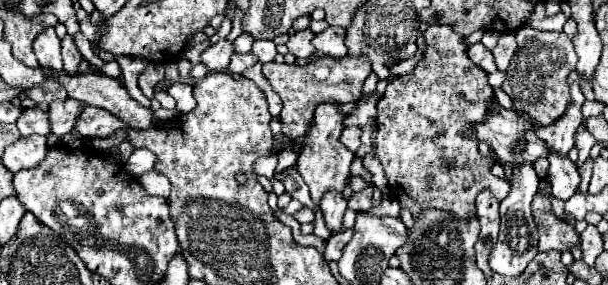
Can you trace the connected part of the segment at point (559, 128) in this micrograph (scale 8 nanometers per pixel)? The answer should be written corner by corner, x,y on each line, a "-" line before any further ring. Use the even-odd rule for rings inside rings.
577,83
571,85
571,99
573,99
571,105
567,107
565,115
559,121
555,121
549,127
534,126
537,137
541,137
547,143
549,153
553,151
553,153
559,153
561,157
567,157
567,153
571,151
571,147
575,143
575,131
583,121
581,105
585,103
585,97

